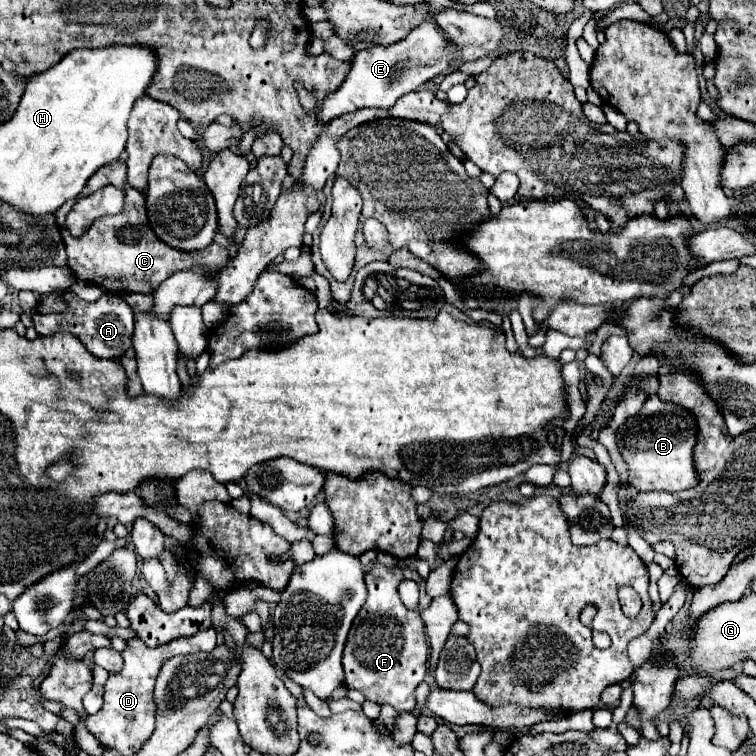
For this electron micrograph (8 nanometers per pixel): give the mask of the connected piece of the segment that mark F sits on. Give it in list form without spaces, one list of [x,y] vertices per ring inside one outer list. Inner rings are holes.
[[[374,564],[364,580],[368,598],[348,632],[342,654],[346,686],[360,690],[370,702],[390,704],[400,714],[412,712],[416,706],[414,690],[424,680],[428,668],[428,640],[420,612],[430,606],[432,598],[424,592],[424,580],[412,568]],[[402,580],[414,580],[420,586],[420,600],[414,610],[408,610],[398,596],[398,584]]]

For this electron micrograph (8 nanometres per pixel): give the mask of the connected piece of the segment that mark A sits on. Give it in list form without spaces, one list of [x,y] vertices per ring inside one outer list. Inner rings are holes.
[[[68,290],[62,294],[62,300],[66,304],[62,312],[54,312],[54,314],[36,312],[32,316],[36,332],[40,336],[48,336],[48,334],[68,330],[80,338],[80,342],[88,348],[88,352],[92,352],[98,358],[122,358],[126,354],[126,350],[132,346],[134,312],[120,296],[108,292],[102,298],[98,298],[96,302],[84,302],[74,292]]]

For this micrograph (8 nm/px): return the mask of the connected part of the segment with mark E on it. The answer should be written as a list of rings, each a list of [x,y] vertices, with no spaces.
[[[422,22],[396,44],[372,46],[358,52],[342,86],[336,92],[328,94],[318,106],[316,120],[320,124],[328,124],[336,116],[344,116],[360,108],[390,108],[400,96],[418,90],[424,82],[446,72],[456,58],[458,50],[446,40],[444,32],[440,32],[440,28],[432,22]]]

